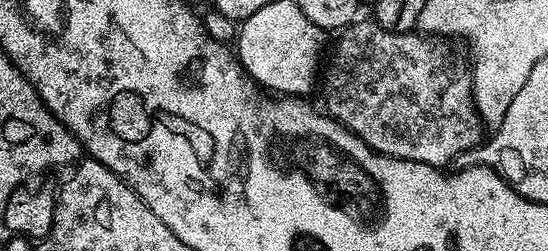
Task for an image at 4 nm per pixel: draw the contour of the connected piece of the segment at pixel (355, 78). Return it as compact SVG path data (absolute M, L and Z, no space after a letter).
M372 18L357 19L343 29L339 36L340 41L337 42L332 57L329 60L327 57L322 72L323 107L327 115L362 138L362 142L366 142L375 152L444 168L451 165L458 154L469 152L481 143L482 121L472 97L472 69L469 67L460 70L460 62L470 64L467 55L452 49L448 45L451 43L443 39L416 30L391 32L378 26Z

